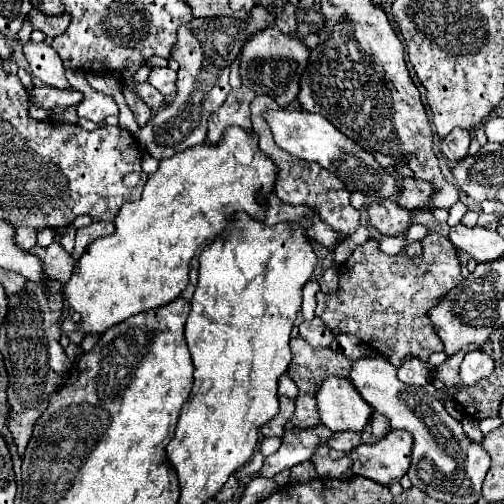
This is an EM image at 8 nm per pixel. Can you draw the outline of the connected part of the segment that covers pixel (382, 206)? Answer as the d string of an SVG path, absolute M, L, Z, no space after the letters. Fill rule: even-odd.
M375 199L367 205L369 223L379 229L383 235L399 235L411 223L411 213L397 203Z

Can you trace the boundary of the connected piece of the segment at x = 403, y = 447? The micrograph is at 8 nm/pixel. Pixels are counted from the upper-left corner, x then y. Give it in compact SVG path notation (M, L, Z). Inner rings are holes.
M391 429L379 443L359 445L351 451L353 473L373 479L381 485L401 479L409 469L411 443L413 439L407 431Z

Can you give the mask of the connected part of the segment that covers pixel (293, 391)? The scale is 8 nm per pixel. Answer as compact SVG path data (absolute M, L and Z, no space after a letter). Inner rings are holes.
M287 373L279 377L279 395L285 395L289 399L297 397L297 385L295 385L295 381L291 377L287 377Z

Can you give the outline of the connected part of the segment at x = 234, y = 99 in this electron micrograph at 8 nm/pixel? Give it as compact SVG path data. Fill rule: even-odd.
M251 89L231 91L227 101L221 105L221 109L217 113L213 113L213 117L209 117L207 143L217 143L227 125L239 125L249 131L251 129L249 105L253 99L255 99L255 93Z

